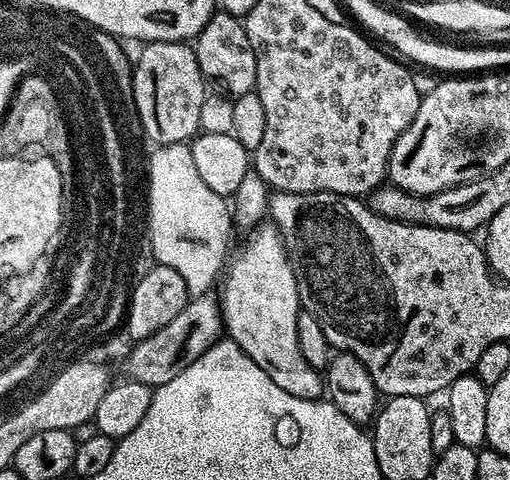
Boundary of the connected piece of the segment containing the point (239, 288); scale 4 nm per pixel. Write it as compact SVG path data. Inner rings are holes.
M263 225L254 232L255 235L243 251L235 259L235 264L228 266L225 271L227 280L223 283L221 294L221 314L226 334L243 350L246 355L253 357L285 393L293 393L293 397L302 399L318 399L324 394L325 379L316 367L302 356L301 347L297 339L297 317L301 310L301 300L295 274L291 268L291 261L287 258L287 250L279 237L279 230L274 225Z

